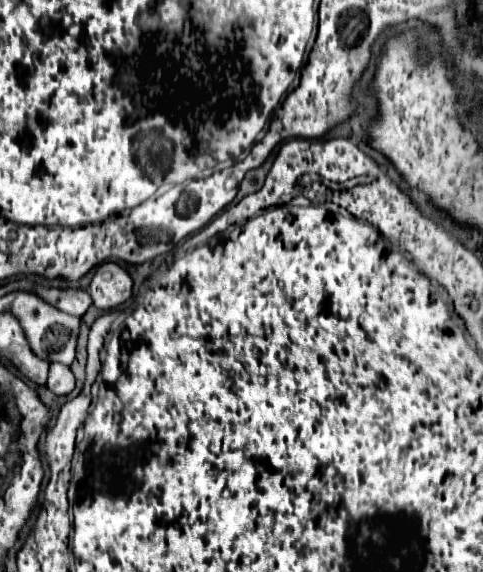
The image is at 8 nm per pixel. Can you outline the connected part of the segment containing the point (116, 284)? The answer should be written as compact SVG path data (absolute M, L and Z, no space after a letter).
M103 262L87 288L93 306L99 310L111 310L131 298L131 276L115 262Z

